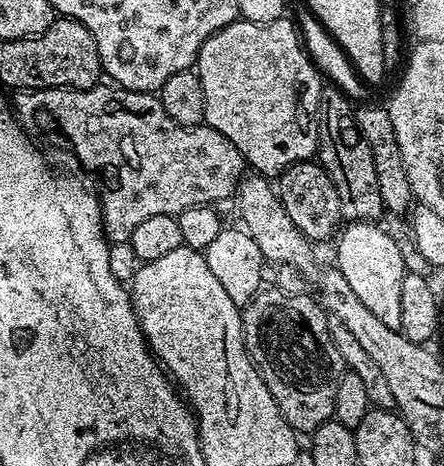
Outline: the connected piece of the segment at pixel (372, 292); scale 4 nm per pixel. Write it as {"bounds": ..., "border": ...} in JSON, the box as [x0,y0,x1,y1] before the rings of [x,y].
{"bounds":[334,222,406,331],"border":[[[349,222],[347,226],[335,240],[334,266],[342,273],[342,277],[346,277],[366,309],[370,309],[370,313],[374,313],[374,317],[379,317],[390,329],[398,331],[402,325],[402,281],[406,274],[398,245],[393,236],[376,227],[380,225],[375,222]]]}

